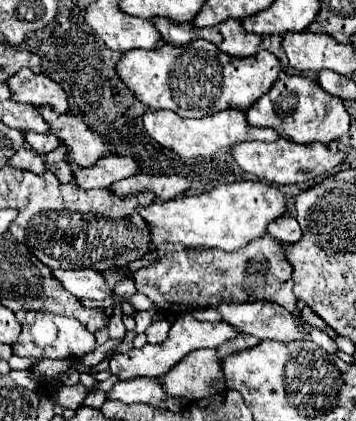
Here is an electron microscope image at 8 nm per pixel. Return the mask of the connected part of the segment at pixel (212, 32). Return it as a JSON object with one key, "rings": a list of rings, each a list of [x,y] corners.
{"rings":[[[154,17],[152,23],[160,31],[162,39],[166,43],[172,43],[172,45],[186,45],[186,43],[190,43],[194,39],[206,39],[206,41],[210,41],[214,45],[222,43],[222,35],[214,27],[198,29],[192,23],[178,23],[178,21],[170,21],[168,17]]]}

